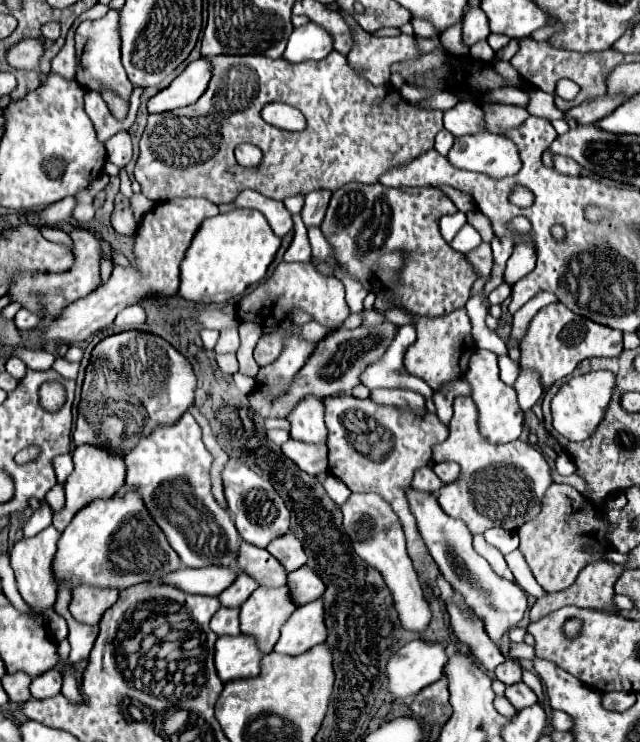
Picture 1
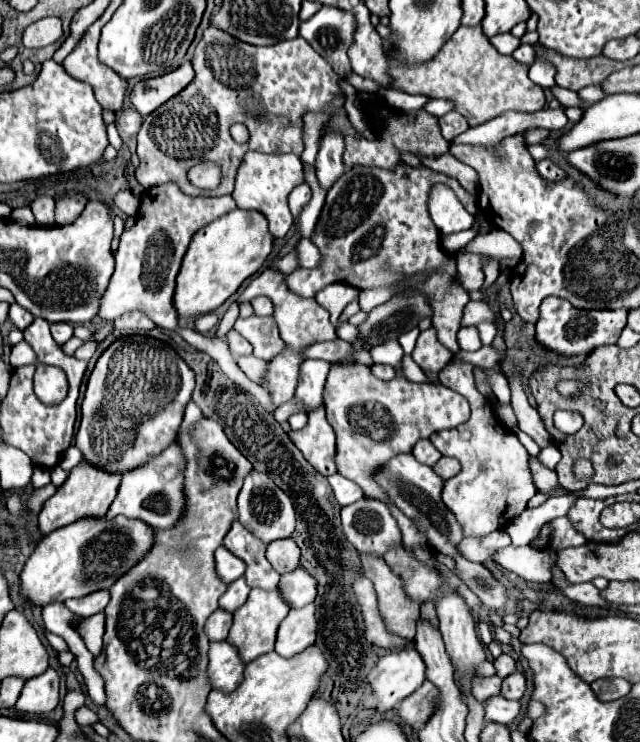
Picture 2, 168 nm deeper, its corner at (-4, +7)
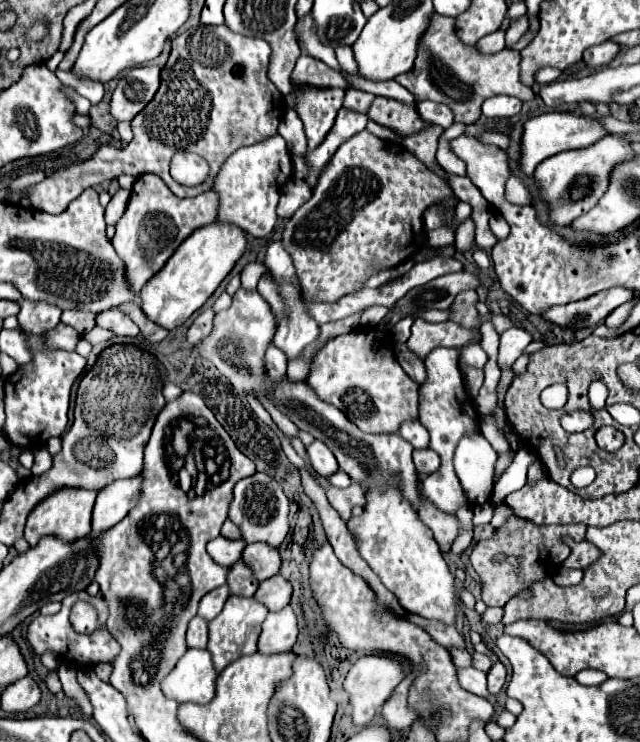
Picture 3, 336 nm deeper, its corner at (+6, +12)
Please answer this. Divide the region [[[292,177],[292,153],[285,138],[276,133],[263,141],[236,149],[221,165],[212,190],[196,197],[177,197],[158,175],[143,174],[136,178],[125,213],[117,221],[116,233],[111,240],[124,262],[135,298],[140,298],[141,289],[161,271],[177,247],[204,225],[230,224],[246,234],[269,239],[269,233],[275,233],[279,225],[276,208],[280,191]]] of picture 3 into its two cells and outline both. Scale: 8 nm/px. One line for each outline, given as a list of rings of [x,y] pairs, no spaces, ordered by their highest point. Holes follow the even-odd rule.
[[[279,133],[253,145],[236,149],[223,162],[213,181],[212,190],[218,195],[214,222],[234,225],[246,234],[269,239],[269,233],[275,233],[279,225],[276,208],[280,191],[292,177],[292,153],[289,152],[285,138]]]
[[[143,174],[136,178],[130,191],[127,208],[117,221],[111,244],[123,260],[130,288],[135,298],[139,299],[141,289],[161,271],[177,247],[196,229],[215,223],[218,195],[210,190],[196,197],[180,198],[172,193],[158,175],[153,174]]]

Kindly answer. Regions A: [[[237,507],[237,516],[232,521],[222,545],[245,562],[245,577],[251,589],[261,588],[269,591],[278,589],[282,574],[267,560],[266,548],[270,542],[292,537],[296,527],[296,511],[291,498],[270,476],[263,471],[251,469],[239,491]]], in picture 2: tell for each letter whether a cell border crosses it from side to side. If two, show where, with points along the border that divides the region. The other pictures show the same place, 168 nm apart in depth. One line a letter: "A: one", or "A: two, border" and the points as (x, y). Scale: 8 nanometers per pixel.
A: two, border (237, 516), (238, 521), (266, 545)

